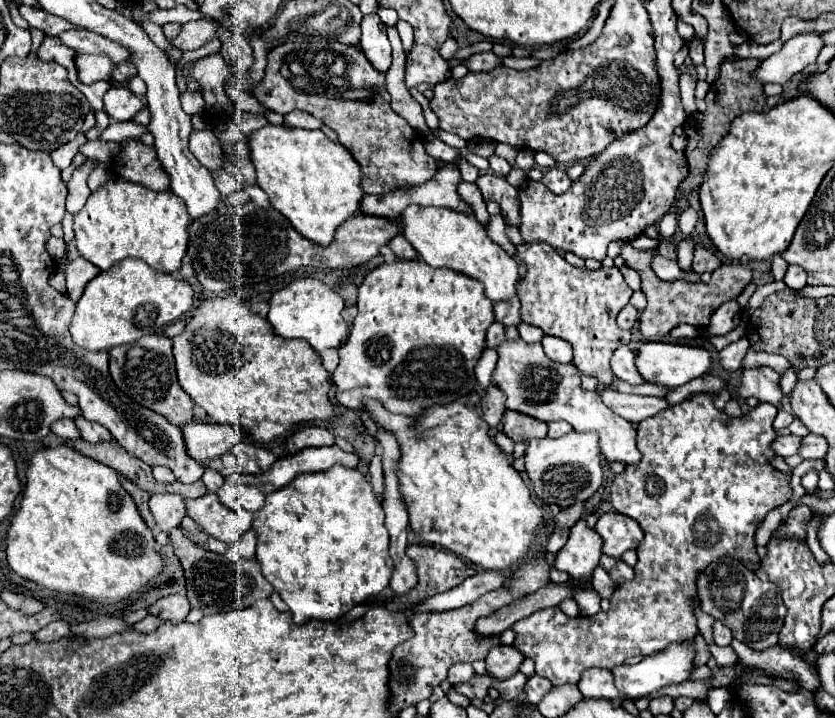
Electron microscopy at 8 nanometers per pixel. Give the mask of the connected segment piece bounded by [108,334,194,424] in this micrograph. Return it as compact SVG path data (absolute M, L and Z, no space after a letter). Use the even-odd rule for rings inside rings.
M162 334L142 336L142 340L134 342L130 346L112 348L108 354L110 354L110 376L112 376L114 384L126 396L130 396L134 402L142 404L148 410L154 410L154 412L166 416L172 424L184 424L186 420L194 418L192 400L176 380L170 338L166 338ZM144 364L148 368L144 368ZM144 390L150 390L150 392L144 392Z

